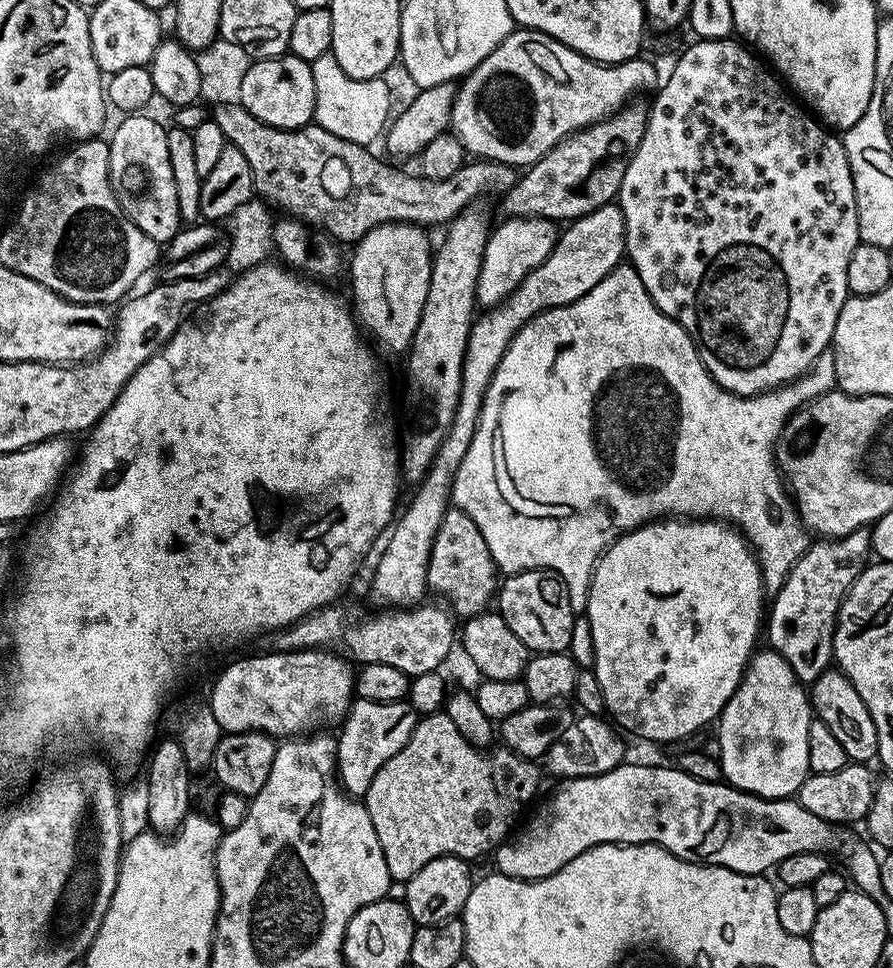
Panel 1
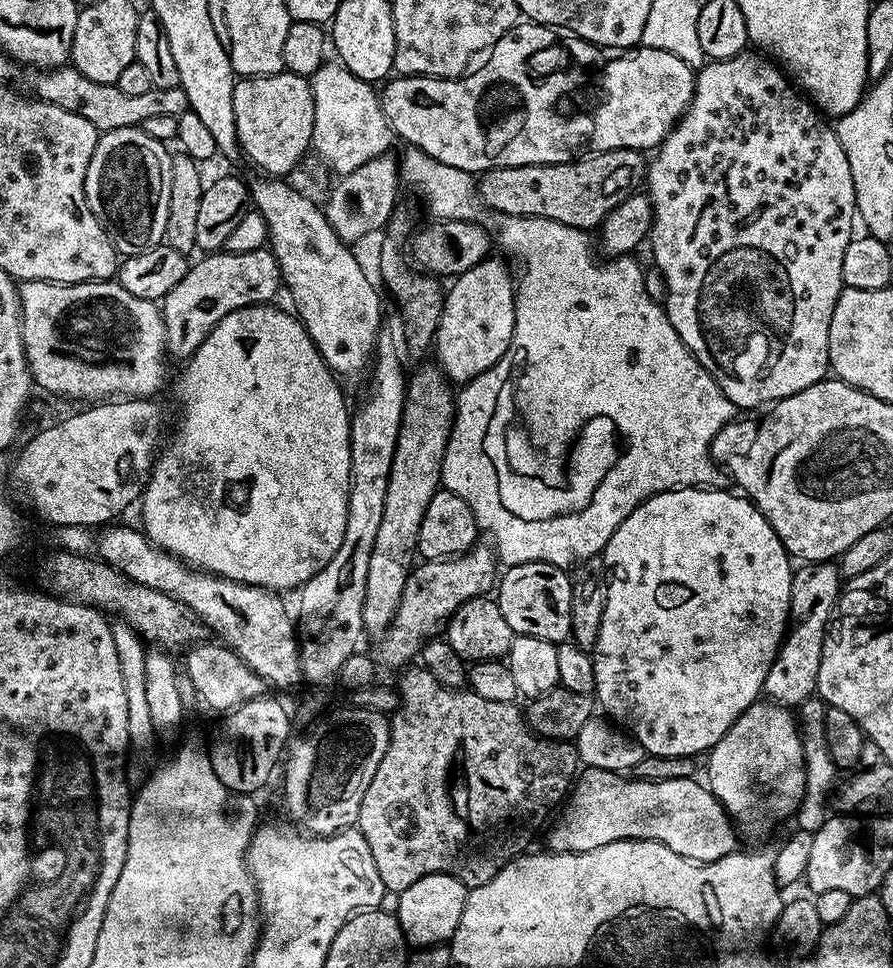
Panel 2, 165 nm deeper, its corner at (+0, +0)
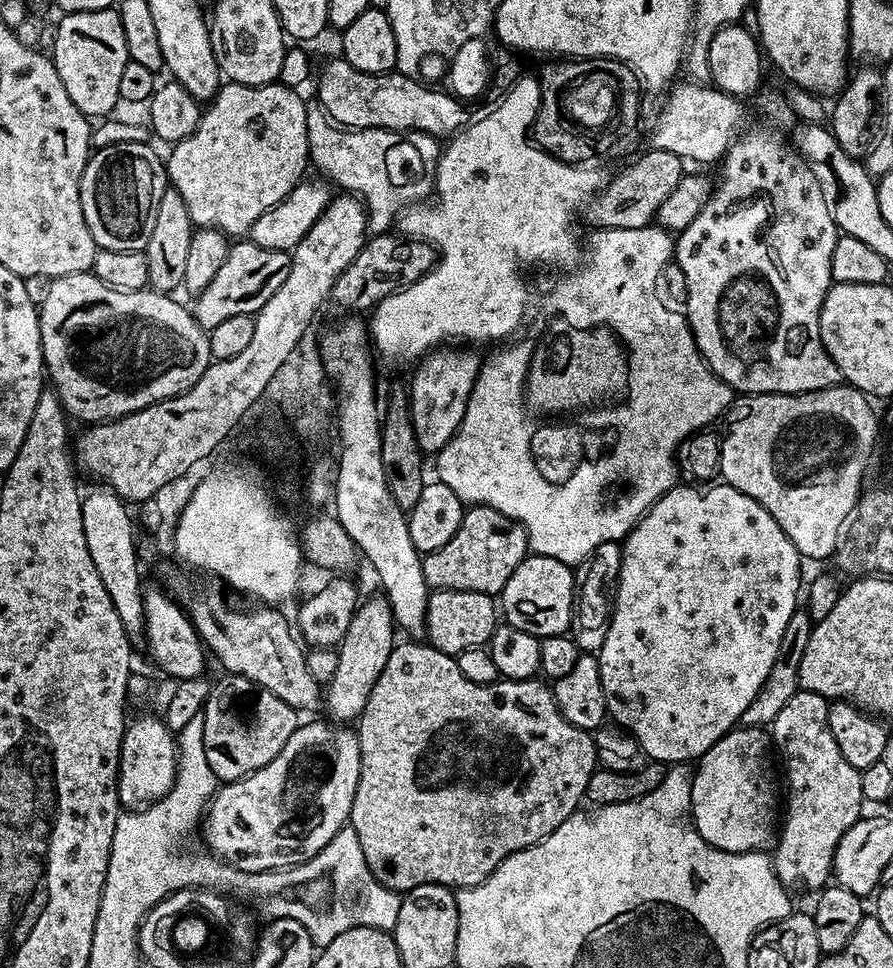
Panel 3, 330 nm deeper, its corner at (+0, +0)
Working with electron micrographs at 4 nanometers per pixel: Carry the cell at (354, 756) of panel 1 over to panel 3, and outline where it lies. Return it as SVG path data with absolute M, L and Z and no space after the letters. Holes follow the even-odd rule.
M324 720L301 723L294 734L286 738L286 746L282 746L266 766L241 780L230 780L217 787L202 821L202 840L204 832L203 843L225 864L239 865L240 856L244 856L243 863L252 870L275 870L304 864L322 851L336 837L338 830L349 823L354 790L358 790L358 774L362 770L360 738L355 727Z

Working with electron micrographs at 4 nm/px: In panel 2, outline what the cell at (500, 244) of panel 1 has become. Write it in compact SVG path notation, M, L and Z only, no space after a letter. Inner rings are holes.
M485 258L480 264L476 264L470 270L463 272L461 276L451 281L450 287L444 294L444 313L440 319L440 325L436 331L434 341L435 359L438 367L443 370L449 381L463 386L478 374L482 374L487 368L493 368L506 354L510 346L510 338L514 334L516 325L516 290L514 287L514 276L508 273L508 268L503 264L505 261Z

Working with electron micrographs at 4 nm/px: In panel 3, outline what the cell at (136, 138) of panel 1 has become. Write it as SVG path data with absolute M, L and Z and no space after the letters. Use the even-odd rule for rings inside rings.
M138 141L122 142L97 148L88 157L88 165L80 179L80 197L82 198L82 214L86 218L86 226L94 238L97 249L134 250L143 252L150 242L150 233L154 231L154 218L158 218L158 202L162 199L164 189L170 181L163 159L156 157L151 143Z

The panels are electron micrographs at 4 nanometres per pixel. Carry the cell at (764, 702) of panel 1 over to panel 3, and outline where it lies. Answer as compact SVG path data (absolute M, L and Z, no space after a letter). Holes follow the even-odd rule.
M737 726L695 765L696 777L690 780L690 820L710 846L723 852L759 852L773 843L782 808L776 805L772 789L768 748L770 736L763 727Z

